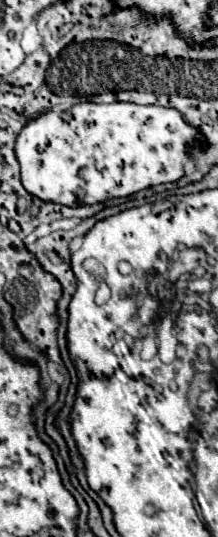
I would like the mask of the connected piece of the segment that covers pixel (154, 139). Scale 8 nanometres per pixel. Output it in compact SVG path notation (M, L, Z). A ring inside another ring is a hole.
M80 103L64 115L48 111L30 121L16 139L16 157L22 167L22 185L28 193L44 201L76 207L100 203L112 197L128 197L152 185L178 181L184 175L184 163L188 161L186 145L192 139L202 141L202 135L198 135L198 131L190 127L176 109L134 103Z

